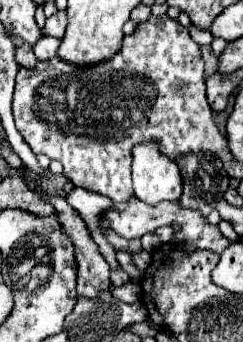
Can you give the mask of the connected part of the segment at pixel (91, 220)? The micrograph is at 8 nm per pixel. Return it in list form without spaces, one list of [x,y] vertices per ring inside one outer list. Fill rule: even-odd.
[[[74,188],[66,200],[86,220],[88,231],[98,245],[100,253],[110,265],[111,270],[116,270],[119,266],[116,252],[101,233],[98,217],[98,212],[106,212],[112,206],[112,200],[102,196],[102,194],[96,194],[96,192],[86,192],[82,188]]]

